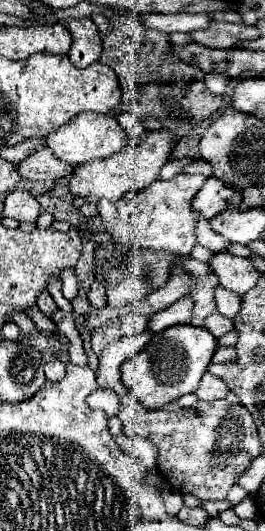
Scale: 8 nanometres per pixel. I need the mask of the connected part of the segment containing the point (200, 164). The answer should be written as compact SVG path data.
M195 159L181 173L197 173L197 175L203 175L203 177L213 177L213 167L203 159Z

